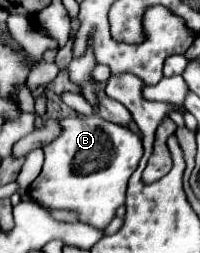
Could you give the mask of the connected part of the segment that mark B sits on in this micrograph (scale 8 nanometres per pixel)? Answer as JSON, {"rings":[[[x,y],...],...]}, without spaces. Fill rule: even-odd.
{"rings":[[[93,114],[87,118],[61,120],[61,136],[57,136],[43,150],[45,150],[45,164],[41,174],[33,180],[33,184],[27,190],[29,198],[35,202],[41,202],[45,208],[51,208],[51,210],[75,212],[81,222],[91,224],[95,228],[107,228],[109,222],[115,218],[117,208],[125,202],[127,180],[135,172],[143,156],[141,138],[135,132],[131,132],[127,126],[107,122],[99,114]]]}

